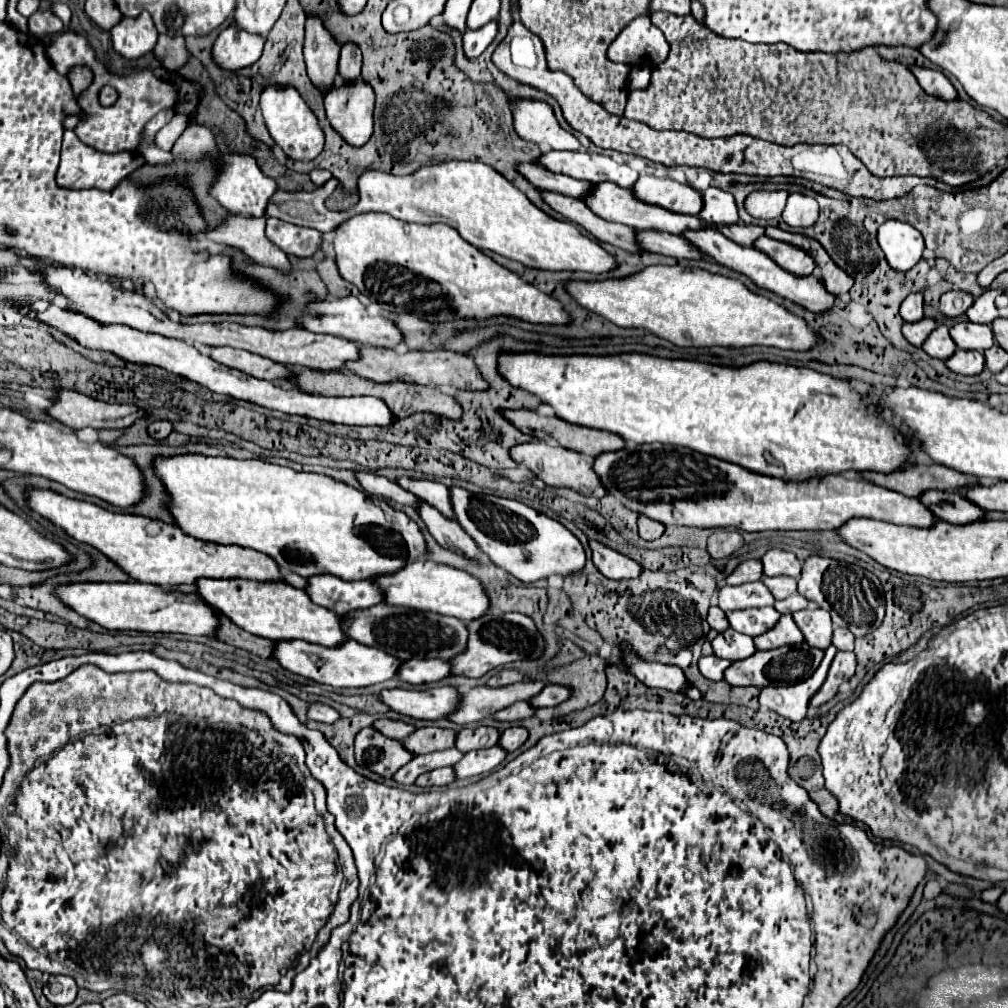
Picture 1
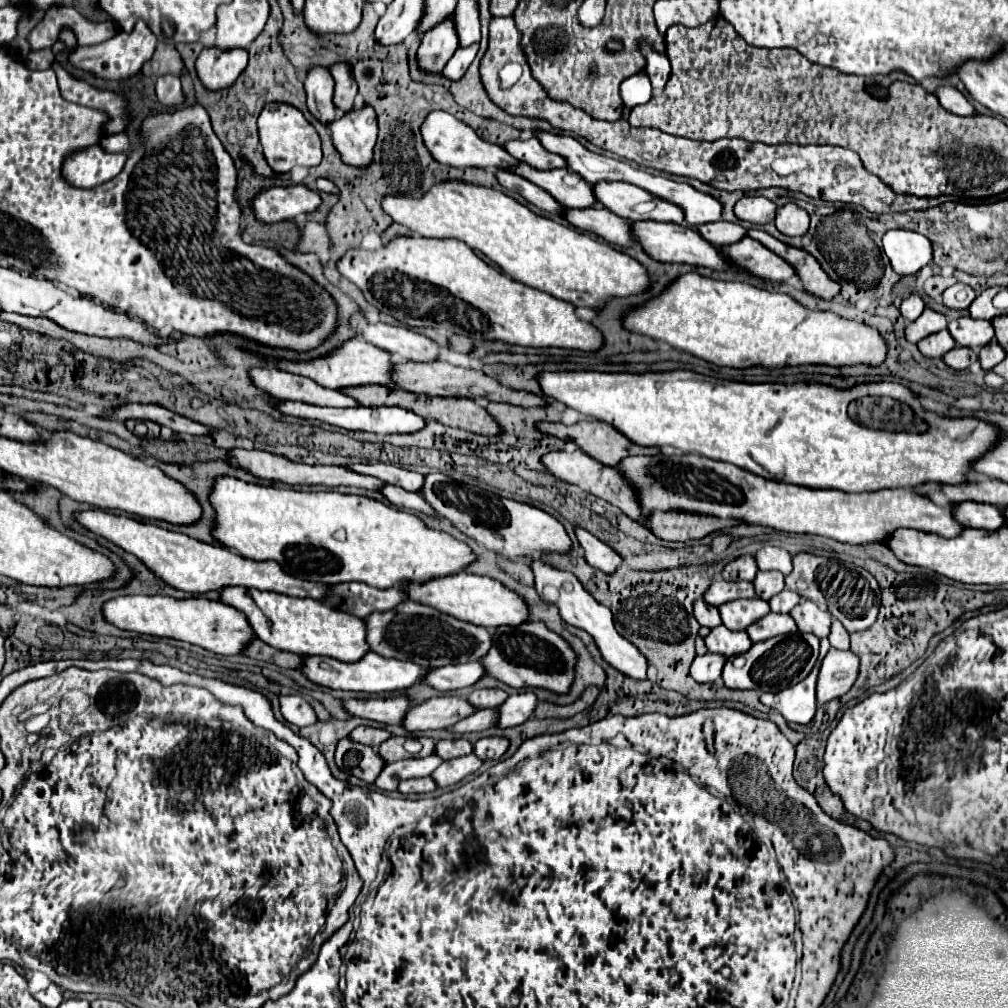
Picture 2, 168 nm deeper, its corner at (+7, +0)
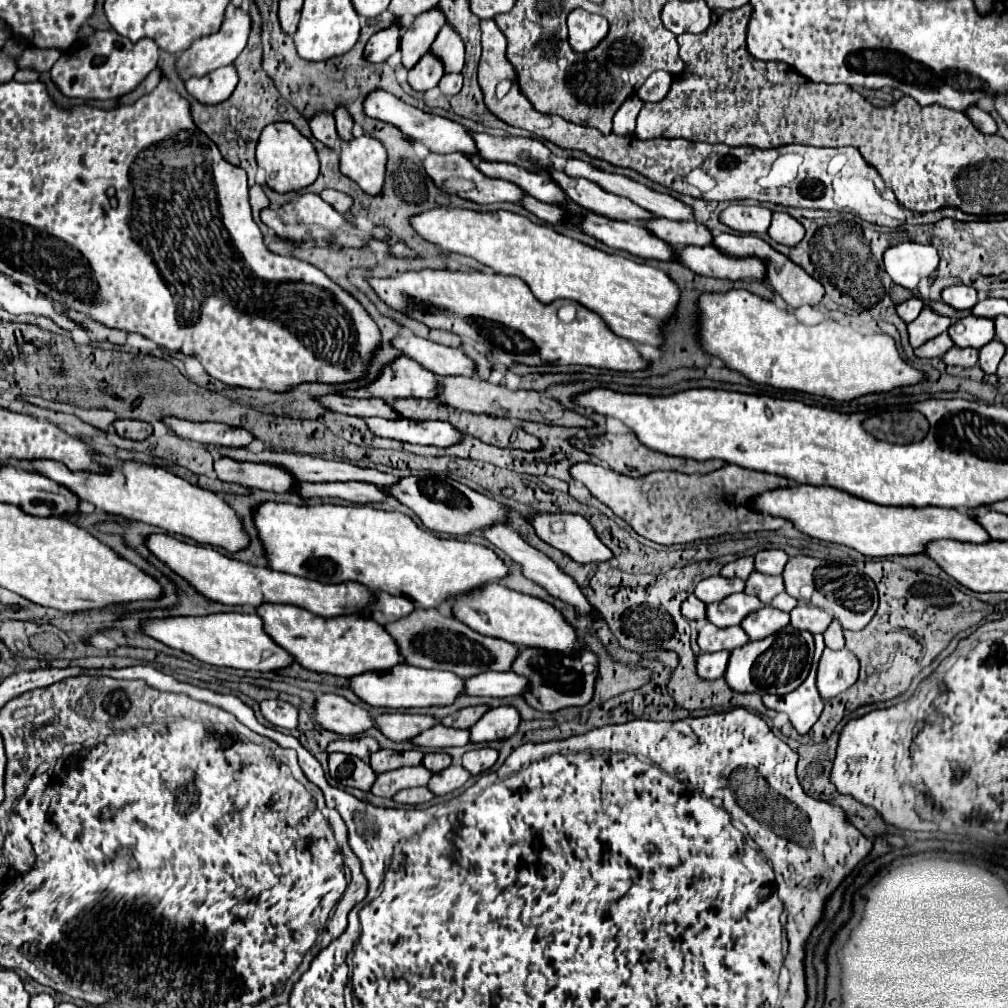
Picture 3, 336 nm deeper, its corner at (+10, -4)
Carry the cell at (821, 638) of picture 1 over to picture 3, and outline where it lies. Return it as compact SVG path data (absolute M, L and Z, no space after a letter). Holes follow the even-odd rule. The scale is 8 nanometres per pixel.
M799 603L791 611L791 625L797 627L799 631L809 631L809 633L823 633L831 623L831 615L823 609L817 609L809 603Z

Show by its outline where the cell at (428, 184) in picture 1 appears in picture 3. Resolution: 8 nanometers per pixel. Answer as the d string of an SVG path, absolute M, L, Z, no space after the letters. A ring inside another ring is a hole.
M435 207L435 209L429 209L421 215L409 217L409 225L425 241L441 247L443 251L469 255L469 257L477 259L479 263L489 265L495 273L523 279L541 303L551 303L555 299L577 301L579 305L597 313L615 335L625 337L629 341L659 347L663 343L663 337L659 335L659 327L673 313L673 309L679 301L677 285L663 271L659 271L659 269L646 263L639 263L621 253L615 254L593 249L581 241L575 241L571 237L557 233L553 227L537 225L537 223L529 221L527 217L511 213L511 211L499 209L499 211L485 211L483 213L483 211L471 211L471 209L459 209L459 207Z

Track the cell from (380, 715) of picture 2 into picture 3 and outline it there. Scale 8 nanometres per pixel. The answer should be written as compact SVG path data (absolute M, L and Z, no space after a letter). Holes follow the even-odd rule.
M321 695L315 703L315 711L317 711L317 723L323 729L341 735L357 735L361 731L375 727L373 715L367 709L339 695Z

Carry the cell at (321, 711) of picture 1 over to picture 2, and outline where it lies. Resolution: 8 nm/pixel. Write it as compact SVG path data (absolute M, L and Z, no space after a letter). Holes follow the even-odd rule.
M282 695L282 697L278 697L278 701L280 701L280 711L288 723L298 725L298 727L306 727L306 725L312 725L318 721L314 709L302 697Z

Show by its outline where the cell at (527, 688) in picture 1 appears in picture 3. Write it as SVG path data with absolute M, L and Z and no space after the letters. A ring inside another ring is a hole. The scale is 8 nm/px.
M385 713L375 717L375 723L391 741L411 741L429 727L437 725L433 715L419 713Z

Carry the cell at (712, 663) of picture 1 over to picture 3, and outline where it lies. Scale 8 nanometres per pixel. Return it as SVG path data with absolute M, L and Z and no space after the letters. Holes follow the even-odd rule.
M729 651L699 655L695 663L695 671L697 675L701 675L701 679L709 679L709 681L721 679L727 667L727 659L729 659Z

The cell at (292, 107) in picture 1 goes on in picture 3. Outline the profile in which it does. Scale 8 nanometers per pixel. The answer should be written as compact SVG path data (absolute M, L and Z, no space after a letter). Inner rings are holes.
M279 121L279 123L271 123L269 127L263 127L261 137L257 141L257 163L267 171L267 185L279 193L307 187L319 175L319 159L315 147L305 135L301 135L295 129L295 125L287 121Z

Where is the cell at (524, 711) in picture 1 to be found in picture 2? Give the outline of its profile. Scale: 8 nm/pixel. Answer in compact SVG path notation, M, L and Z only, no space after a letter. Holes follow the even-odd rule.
M492 709L492 711L474 711L472 715L460 719L452 727L448 727L448 731L452 731L452 733L484 731L484 729L494 727L494 723L496 723L496 709Z

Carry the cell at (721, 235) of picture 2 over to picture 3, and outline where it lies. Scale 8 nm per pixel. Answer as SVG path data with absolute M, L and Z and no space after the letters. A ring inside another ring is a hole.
M653 219L645 223L649 231L653 231L657 237L667 241L673 247L687 247L687 245L711 245L713 243L713 233L693 221L669 221L669 219Z

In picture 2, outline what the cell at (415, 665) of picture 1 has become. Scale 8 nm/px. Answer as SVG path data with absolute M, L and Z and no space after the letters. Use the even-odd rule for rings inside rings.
M464 663L464 665L448 665L440 669L432 669L428 673L426 683L436 687L438 691L452 691L470 687L476 681L486 677L486 667L482 663Z

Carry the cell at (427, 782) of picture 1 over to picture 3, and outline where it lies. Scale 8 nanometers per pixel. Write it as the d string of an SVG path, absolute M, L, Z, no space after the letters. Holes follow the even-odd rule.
M409 787L409 789L401 789L395 797L397 803L409 803L409 805L419 805L419 803L427 803L433 799L433 793L427 787Z

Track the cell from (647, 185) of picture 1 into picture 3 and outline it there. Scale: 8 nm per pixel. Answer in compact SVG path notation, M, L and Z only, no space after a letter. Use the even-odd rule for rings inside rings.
M551 169L549 175L553 181L561 185L561 189L569 195L569 199L593 213L605 215L609 219L619 219L619 221L649 221L655 219L651 211L645 211L643 207L637 207L637 203L631 203L625 197L613 195L603 191L599 185L589 183L587 179L581 177L569 177L563 171Z

